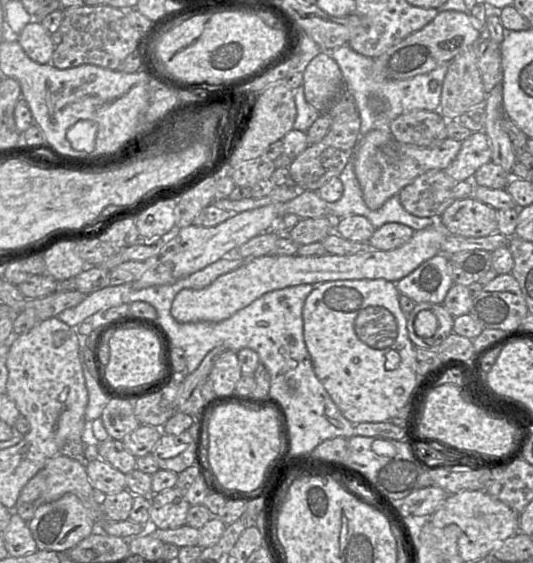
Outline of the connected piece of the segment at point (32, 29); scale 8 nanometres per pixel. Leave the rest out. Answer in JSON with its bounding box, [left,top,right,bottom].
[17,19,55,64]

